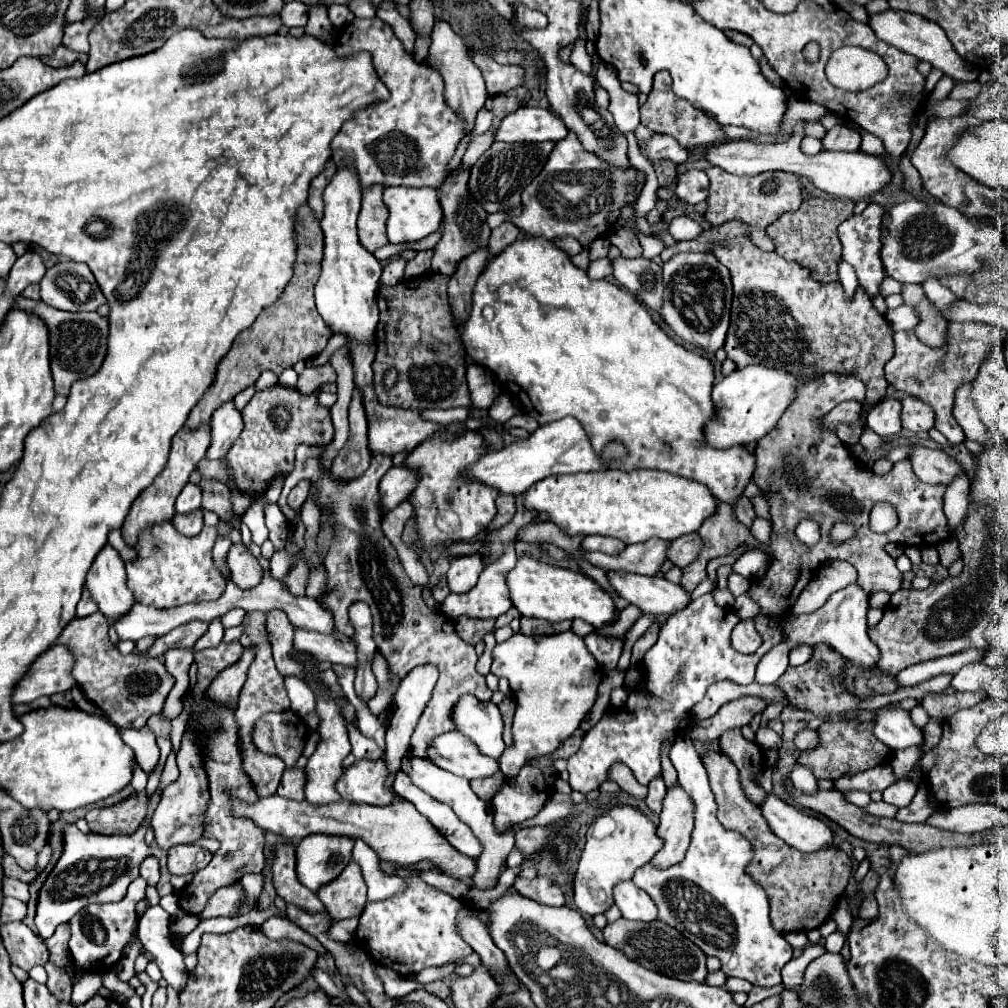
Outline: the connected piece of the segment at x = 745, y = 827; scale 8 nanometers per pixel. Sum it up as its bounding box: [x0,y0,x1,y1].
[705,753,851,933]

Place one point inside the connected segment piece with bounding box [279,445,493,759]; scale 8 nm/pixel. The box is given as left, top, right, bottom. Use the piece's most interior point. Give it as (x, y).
(362, 565)

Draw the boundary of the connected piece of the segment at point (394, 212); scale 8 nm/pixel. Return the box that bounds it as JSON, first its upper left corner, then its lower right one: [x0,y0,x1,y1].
[383,187,441,243]

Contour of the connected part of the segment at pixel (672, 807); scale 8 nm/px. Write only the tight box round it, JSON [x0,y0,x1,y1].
[651,785,693,869]

